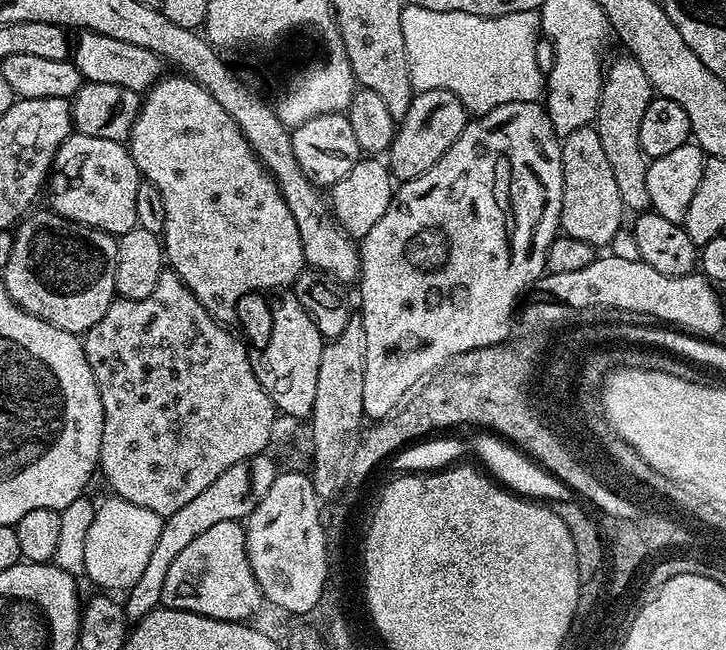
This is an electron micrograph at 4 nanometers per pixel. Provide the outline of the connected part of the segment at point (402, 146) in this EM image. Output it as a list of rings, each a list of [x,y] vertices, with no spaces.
[[[450,90],[416,92],[403,119],[398,122],[396,137],[386,153],[388,171],[397,181],[413,180],[430,170],[454,146],[468,125],[470,113],[464,103]]]

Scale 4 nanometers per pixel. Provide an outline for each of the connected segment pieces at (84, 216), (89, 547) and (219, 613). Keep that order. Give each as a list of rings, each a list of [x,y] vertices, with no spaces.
[[[76,132],[68,136],[66,142],[62,142],[62,146],[56,152],[51,173],[46,180],[46,196],[48,192],[48,200],[52,203],[49,204],[51,211],[57,212],[67,220],[109,232],[118,238],[137,227],[134,205],[138,199],[138,186],[141,179],[131,151],[121,141],[110,138],[90,138],[86,134]]]
[[[119,498],[111,499],[99,501],[90,530],[87,531],[83,575],[92,579],[100,587],[97,589],[116,590],[112,588],[121,588],[121,590],[127,590],[134,586],[134,582],[138,582],[142,570],[146,570],[146,565],[150,562],[150,553],[153,552],[154,546],[158,546],[158,534],[162,534],[164,522],[158,514],[154,514],[154,510],[134,506],[134,502],[126,502]]]
[[[239,520],[218,522],[218,526],[210,526],[210,530],[198,534],[198,538],[194,538],[194,542],[190,542],[190,546],[186,546],[178,558],[174,558],[166,574],[166,586],[162,586],[163,607],[186,610],[215,620],[251,621],[251,616],[262,605],[262,595],[247,558],[246,536],[245,525]]]

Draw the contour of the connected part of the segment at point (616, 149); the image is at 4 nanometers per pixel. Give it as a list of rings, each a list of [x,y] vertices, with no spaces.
[[[621,54],[610,64],[607,65],[604,84],[600,88],[600,104],[596,107],[594,127],[606,159],[614,170],[618,194],[622,194],[625,209],[629,213],[639,214],[650,208],[650,189],[646,186],[650,160],[638,142],[638,130],[642,127],[642,114],[646,114],[646,106],[650,106],[654,93],[650,78],[646,78],[646,70],[642,70],[632,56]]]

